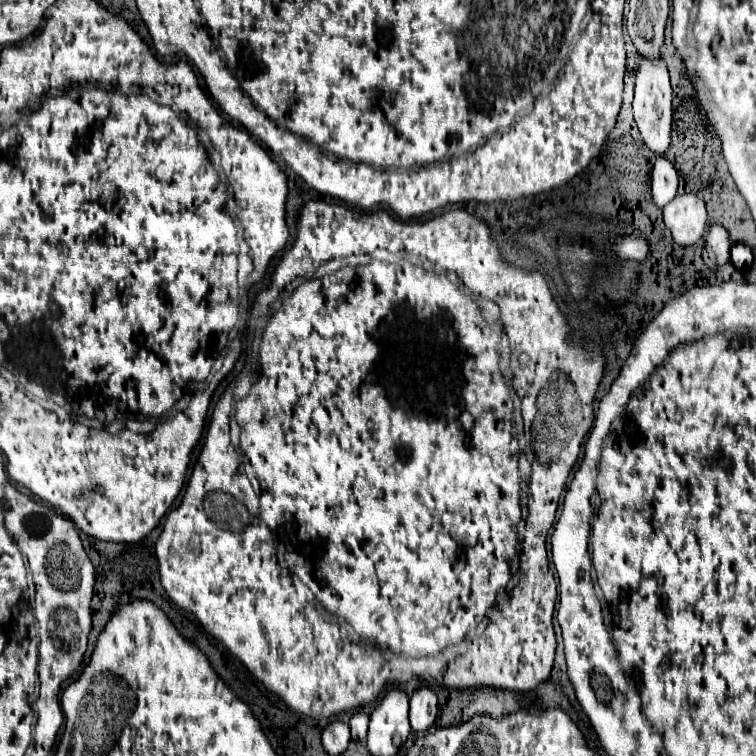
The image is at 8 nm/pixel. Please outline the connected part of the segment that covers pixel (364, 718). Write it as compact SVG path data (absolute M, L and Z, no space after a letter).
M354 714L350 718L350 732L352 732L352 742L364 742L368 732L368 714Z

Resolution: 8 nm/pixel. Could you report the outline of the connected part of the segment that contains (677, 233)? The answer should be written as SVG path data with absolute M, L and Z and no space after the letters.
M696 194L676 196L664 208L664 224L678 246L694 246L706 228L706 208Z

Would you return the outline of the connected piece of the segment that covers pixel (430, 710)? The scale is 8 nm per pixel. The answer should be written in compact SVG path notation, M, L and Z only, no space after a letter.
M418 688L410 698L410 724L412 730L428 730L436 720L436 694L430 688Z

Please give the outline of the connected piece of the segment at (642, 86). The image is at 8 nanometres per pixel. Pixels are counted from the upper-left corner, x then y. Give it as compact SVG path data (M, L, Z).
M640 60L640 68L636 72L636 94L634 94L634 120L644 138L644 144L658 156L664 156L670 148L672 134L672 88L666 64L662 60L648 62Z

